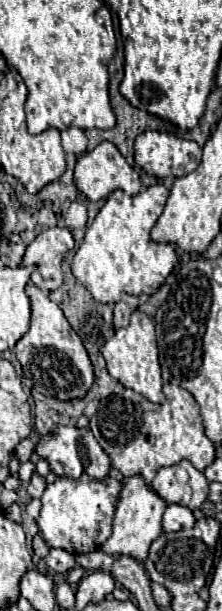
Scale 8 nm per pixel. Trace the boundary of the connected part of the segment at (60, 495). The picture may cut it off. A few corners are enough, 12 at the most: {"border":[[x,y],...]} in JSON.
{"border":[[57,478],[41,496],[51,548],[87,554],[111,536],[121,482]]}

